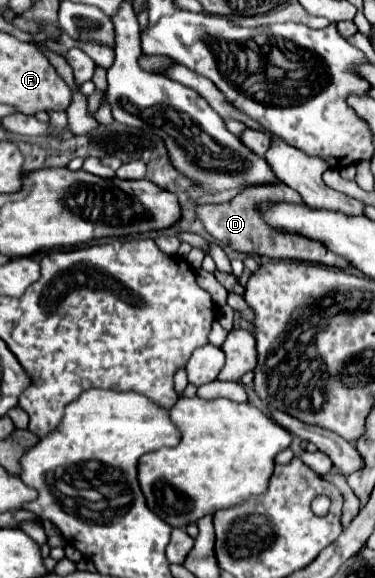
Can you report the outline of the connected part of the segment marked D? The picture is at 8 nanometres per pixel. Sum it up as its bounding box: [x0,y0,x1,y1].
[198,183,350,267]

